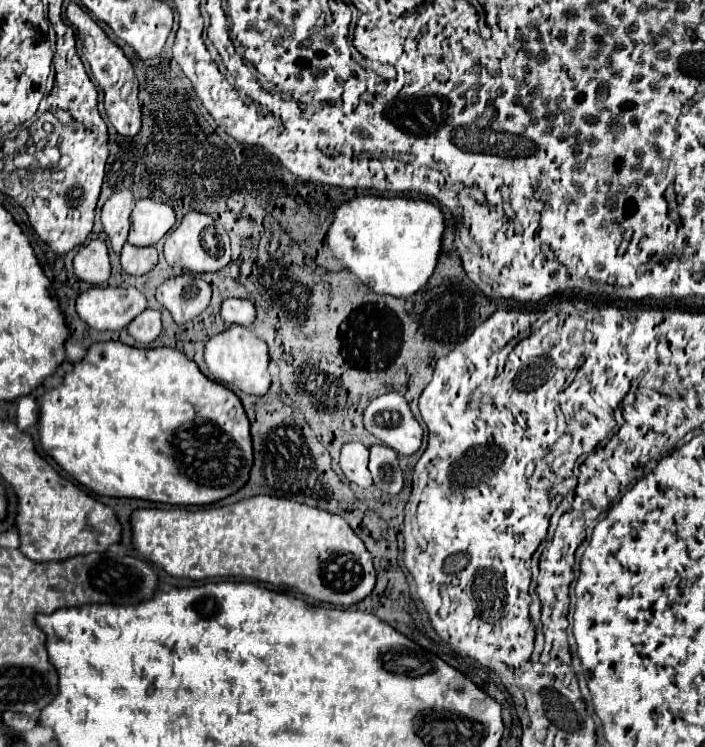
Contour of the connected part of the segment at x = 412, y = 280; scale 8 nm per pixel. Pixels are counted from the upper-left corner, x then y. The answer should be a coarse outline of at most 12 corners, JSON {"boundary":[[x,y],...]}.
{"boundary":[[420,198],[334,208],[328,248],[376,294],[434,272],[444,216]]}

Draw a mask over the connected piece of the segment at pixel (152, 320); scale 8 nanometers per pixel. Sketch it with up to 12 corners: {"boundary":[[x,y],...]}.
{"boundary":[[146,308],[130,324],[136,342],[150,344],[162,332],[160,312]]}

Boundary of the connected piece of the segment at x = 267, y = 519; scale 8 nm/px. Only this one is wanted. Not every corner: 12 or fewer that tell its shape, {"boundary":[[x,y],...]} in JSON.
{"boundary":[[252,496],[136,508],[170,576],[250,578],[354,604],[376,582],[338,514]]}

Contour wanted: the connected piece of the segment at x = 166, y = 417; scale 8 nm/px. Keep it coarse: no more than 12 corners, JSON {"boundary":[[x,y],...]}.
{"boundary":[[96,342],[42,450],[102,496],[248,480],[240,398],[176,348]]}

